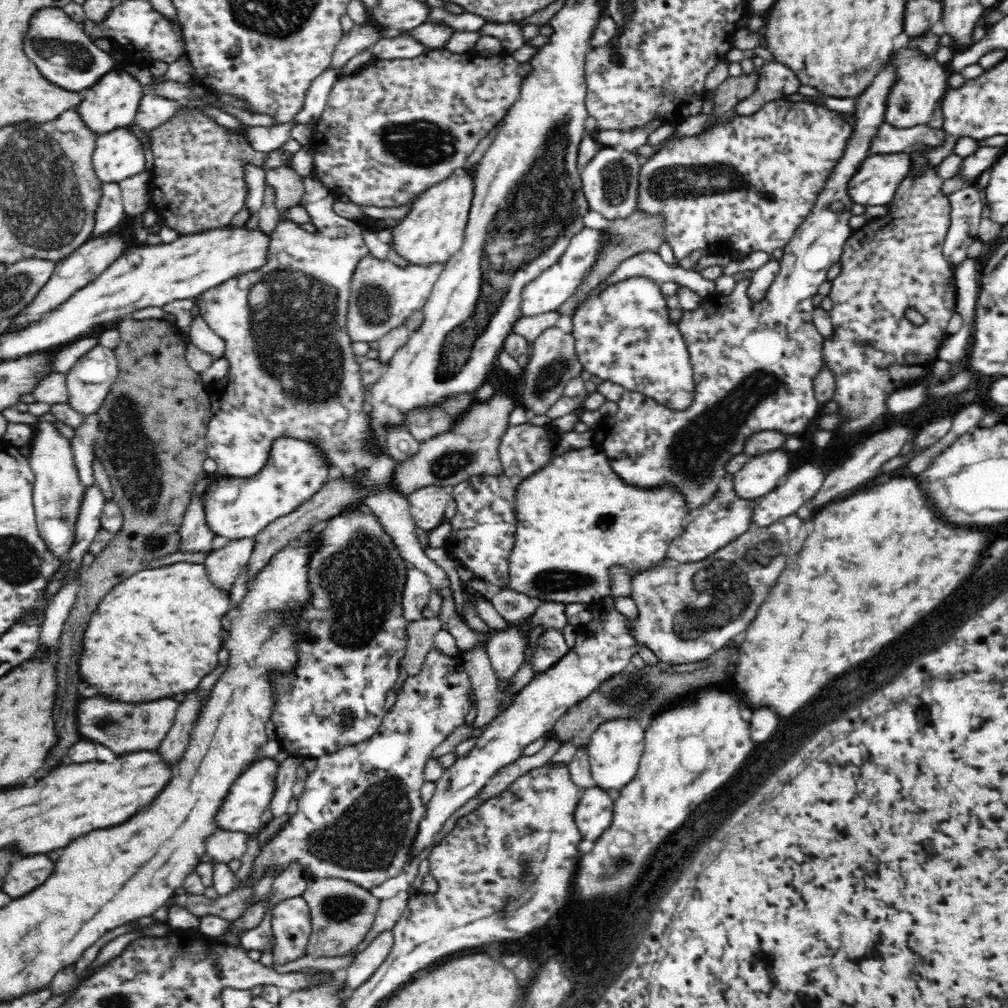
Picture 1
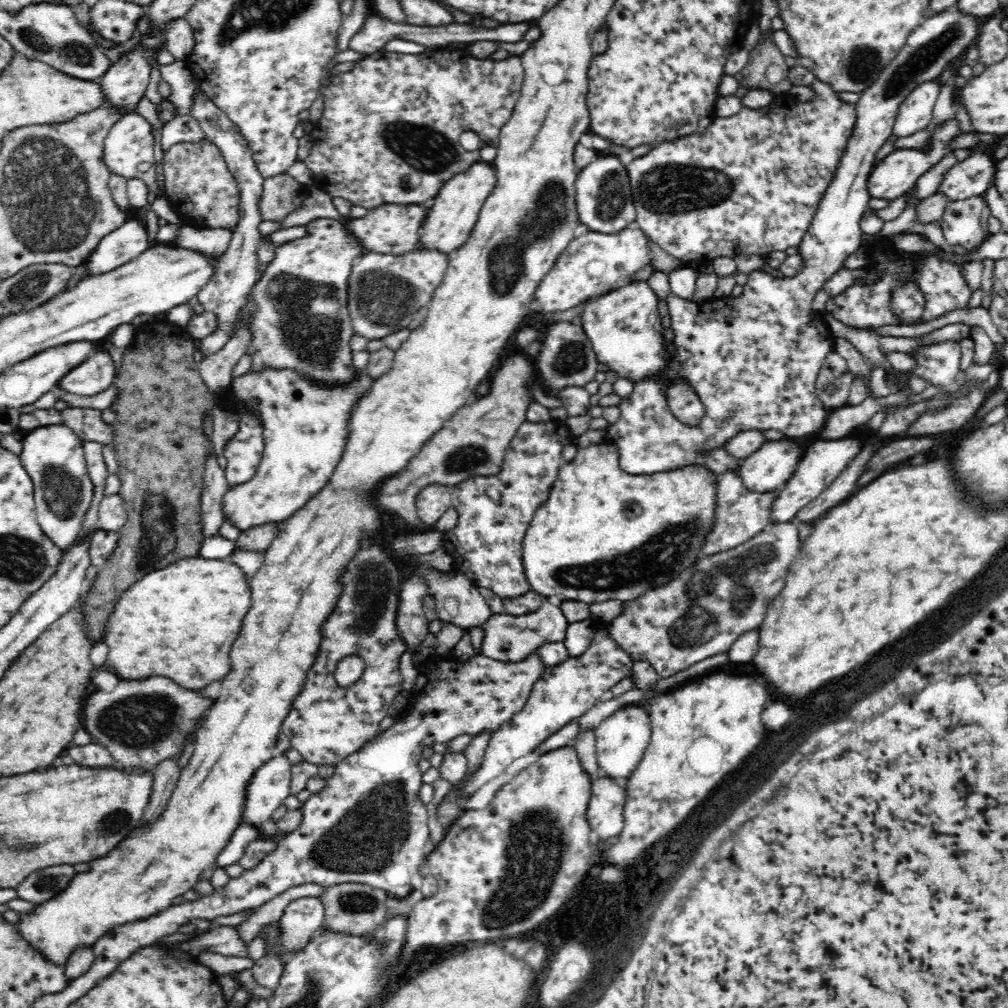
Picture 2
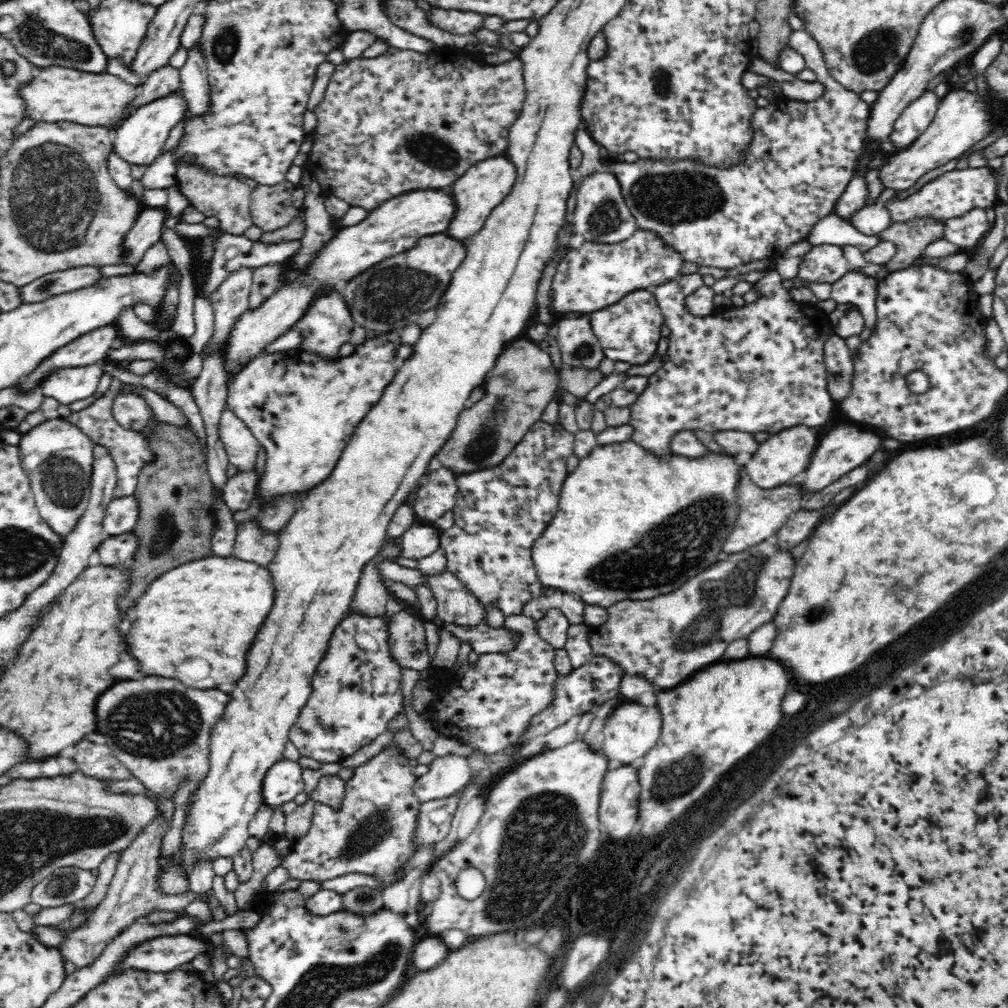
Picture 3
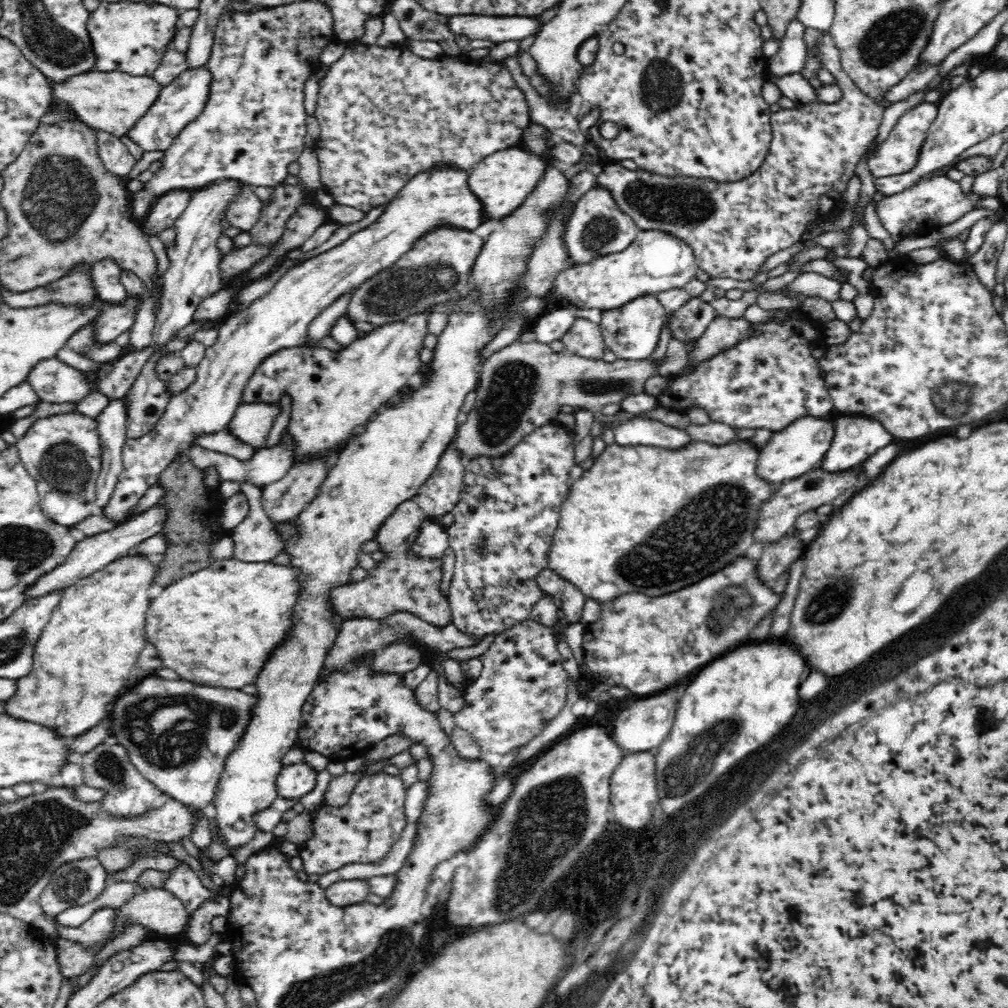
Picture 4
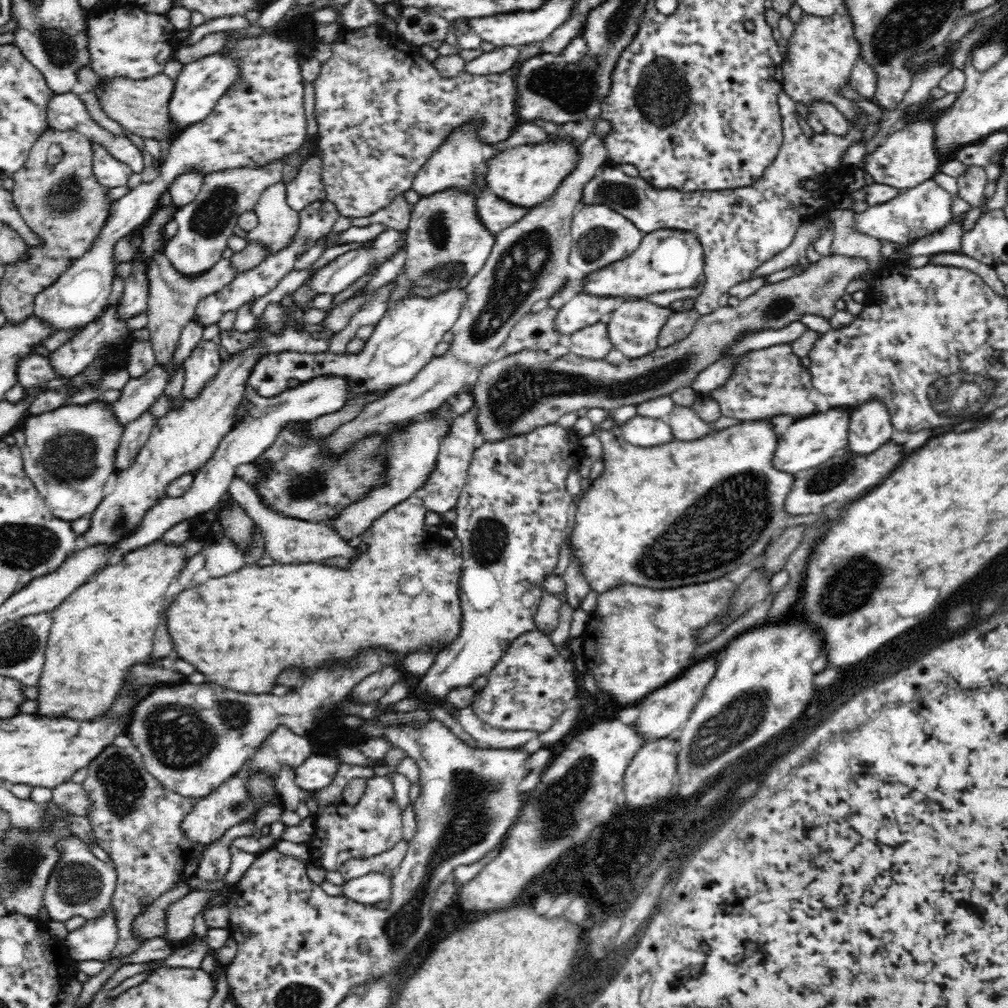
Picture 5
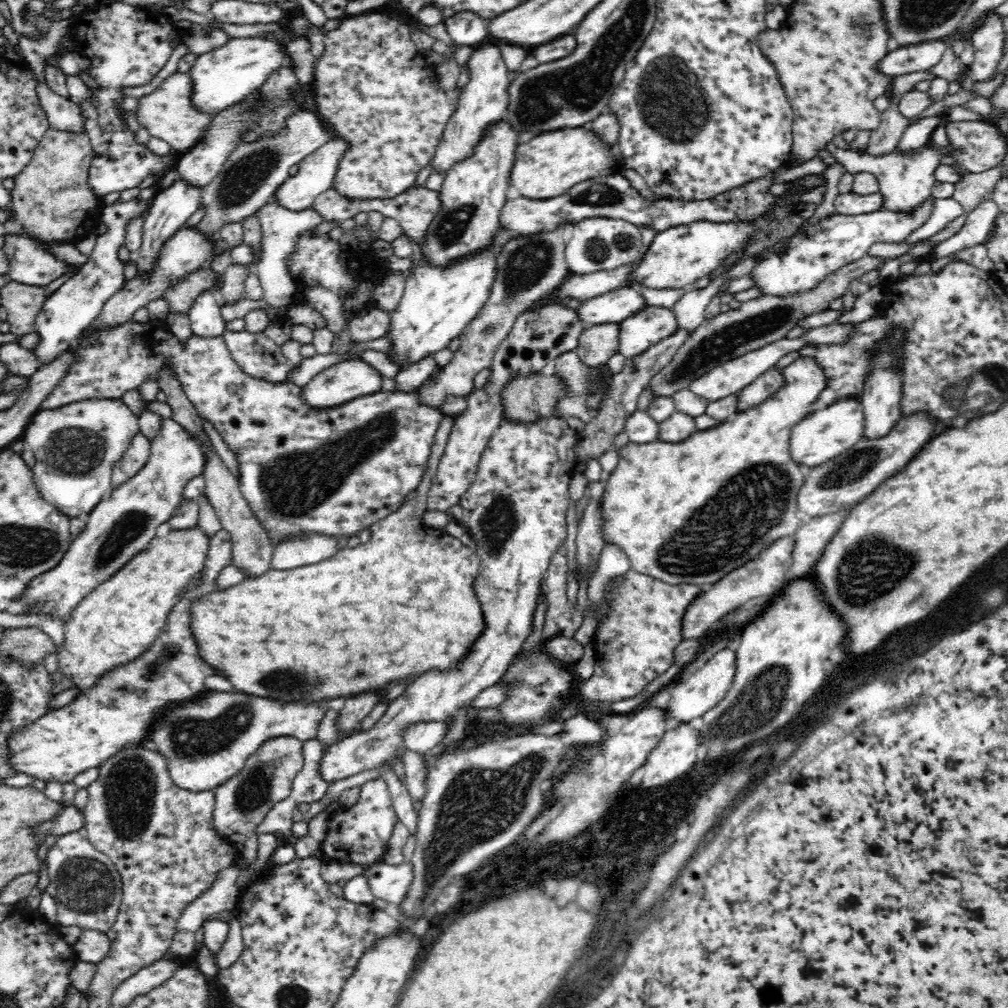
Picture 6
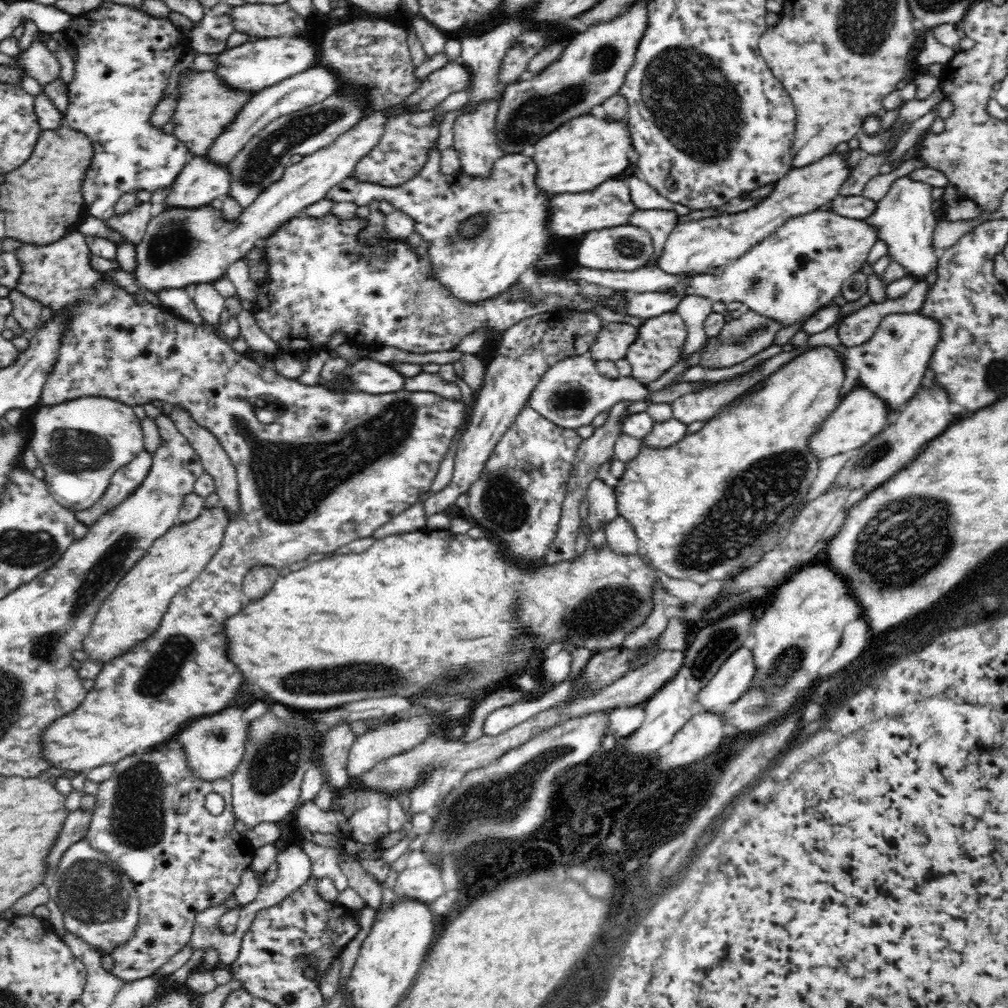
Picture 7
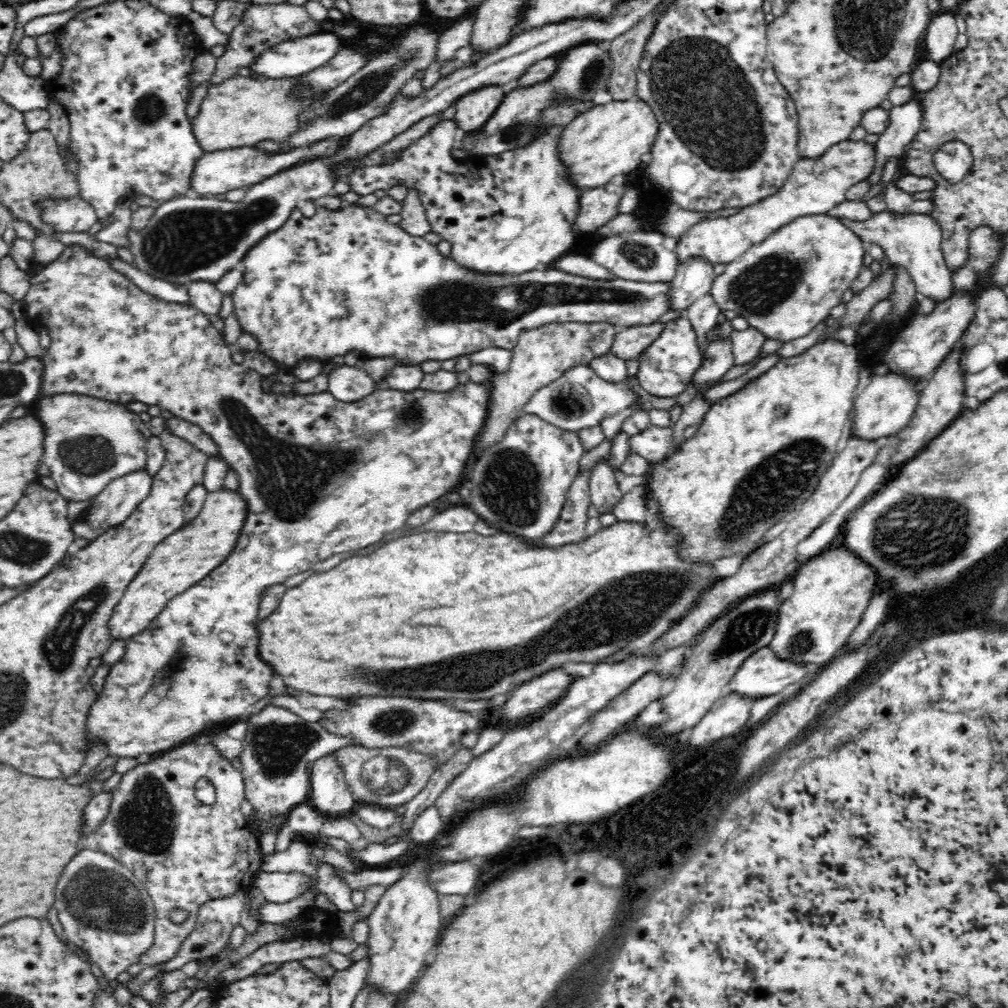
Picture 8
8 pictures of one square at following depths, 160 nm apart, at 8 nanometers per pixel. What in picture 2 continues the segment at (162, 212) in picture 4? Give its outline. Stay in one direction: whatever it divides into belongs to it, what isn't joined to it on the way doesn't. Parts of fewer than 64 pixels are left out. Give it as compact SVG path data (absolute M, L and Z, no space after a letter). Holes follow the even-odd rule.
M128 219L120 228L102 238L96 252L88 257L88 275L105 274L132 262L151 247L145 221Z

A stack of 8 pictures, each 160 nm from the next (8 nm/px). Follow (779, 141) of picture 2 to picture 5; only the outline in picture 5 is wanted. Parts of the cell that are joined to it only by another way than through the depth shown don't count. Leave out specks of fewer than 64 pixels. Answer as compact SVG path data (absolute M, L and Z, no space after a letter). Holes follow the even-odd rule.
M783 90L779 94L779 105L784 135L781 151L773 163L766 167L763 175L750 186L696 193L683 193L676 189L660 190L649 185L640 176L627 176L617 165L608 164L604 166L602 172L598 172L594 178L588 180L582 189L581 206L604 205L629 218L630 222L633 222L636 228L644 233L648 234L660 229L689 230L700 238L700 243L704 247L704 257L706 257L704 260L706 284L696 298L696 311L702 316L718 310L719 298L728 293L729 288L751 280L758 266L788 248L795 238L797 228L802 223L808 223L816 216L823 217L828 210L833 211L836 209L836 198L847 194L843 178L846 178L852 170L842 163L842 154L852 142L863 140L862 131L858 131L854 125L851 125L849 133L844 136L836 136L830 132L814 133L812 138L808 139L798 125L796 103ZM806 178L814 178L820 182L822 192L824 192L823 197L815 198L800 187L800 182Z

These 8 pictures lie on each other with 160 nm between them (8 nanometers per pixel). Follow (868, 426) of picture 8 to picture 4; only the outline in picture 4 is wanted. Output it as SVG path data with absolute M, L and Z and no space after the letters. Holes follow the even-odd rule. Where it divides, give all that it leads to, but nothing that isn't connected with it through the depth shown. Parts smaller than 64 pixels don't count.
M802 417L786 426L786 428L775 431L769 442L759 452L758 476L776 486L810 472L810 470L820 466L832 444L835 432L835 422L829 420L829 417Z

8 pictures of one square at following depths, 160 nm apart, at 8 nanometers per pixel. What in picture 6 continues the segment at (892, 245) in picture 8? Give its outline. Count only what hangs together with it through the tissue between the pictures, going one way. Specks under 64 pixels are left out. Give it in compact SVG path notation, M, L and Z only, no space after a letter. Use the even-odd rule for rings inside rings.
M941 123L931 133L930 143L917 151L902 154L894 151L884 156L872 156L866 153L856 152L851 148L843 150L830 143L827 150L835 157L835 160L842 162L848 173L871 172L876 175L879 182L879 192L882 195L882 209L894 211L894 213L911 213L921 207L928 199L932 199L932 185L935 182L934 170L940 165L942 153L934 146L939 146L941 152L948 146L945 124Z

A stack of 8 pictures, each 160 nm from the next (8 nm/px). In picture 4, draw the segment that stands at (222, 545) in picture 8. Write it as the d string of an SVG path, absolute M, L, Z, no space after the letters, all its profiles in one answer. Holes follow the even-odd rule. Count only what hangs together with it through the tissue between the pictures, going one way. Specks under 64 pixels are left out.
M128 554L126 556L120 556L114 562L103 566L100 570L93 572L90 576L78 579L72 586L65 588L60 596L60 604L52 611L50 620L46 623L46 626L41 632L38 642L34 647L33 665L28 676L17 678L17 691L16 694L7 700L5 714L8 714L14 718L20 718L20 720L26 720L27 722L34 722L38 725L46 726L52 731L56 731L58 735L62 735L65 738L74 738L81 736L84 732L91 730L94 726L97 726L103 719L106 719L110 710L113 708L112 702L116 702L116 698L119 698L122 688L124 688L124 682L130 678L130 670L132 666L136 664L140 652L146 648L146 610L150 606L150 598L148 598L148 589L154 584L155 576L158 574L160 563L152 562L147 556L143 554Z

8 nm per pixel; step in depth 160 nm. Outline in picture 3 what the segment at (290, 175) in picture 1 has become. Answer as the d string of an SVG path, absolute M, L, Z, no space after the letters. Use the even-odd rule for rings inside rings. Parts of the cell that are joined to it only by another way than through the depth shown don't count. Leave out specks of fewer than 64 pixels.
M288 179L274 186L258 185L250 203L253 223L262 232L284 228L303 212L302 191L299 184Z

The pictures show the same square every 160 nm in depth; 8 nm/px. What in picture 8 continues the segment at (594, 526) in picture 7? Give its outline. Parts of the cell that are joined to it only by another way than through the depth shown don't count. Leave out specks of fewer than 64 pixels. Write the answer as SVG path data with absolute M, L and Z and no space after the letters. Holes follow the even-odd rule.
M607 459L598 460L588 474L589 497L599 513L610 513L620 502L621 491L616 482L615 470Z

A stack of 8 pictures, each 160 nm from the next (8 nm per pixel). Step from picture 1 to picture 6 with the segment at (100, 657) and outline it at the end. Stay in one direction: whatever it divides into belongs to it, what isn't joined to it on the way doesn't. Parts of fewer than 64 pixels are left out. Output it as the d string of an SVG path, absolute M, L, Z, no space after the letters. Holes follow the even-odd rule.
M446 415L438 427L432 445L432 454L427 464L426 472L422 477L422 482L418 485L416 498L407 500L398 512L390 514L390 517L378 521L369 529L372 530L372 537L366 543L360 543L355 548L341 547L334 556L311 564L308 566L299 566L295 569L276 570L270 569L267 573L248 579L246 577L238 586L233 586L230 590L216 591L202 598L199 598L194 606L191 606L192 612L192 632L194 638L198 642L200 654L202 658L212 664L214 668L218 668L222 672L222 676L226 676L234 688L242 690L242 692L250 692L256 696L264 696L272 701L276 701L282 705L297 703L316 703L318 701L328 701L334 698L348 698L369 693L370 691L382 690L390 683L394 684L400 681L407 681L410 677L419 677L429 670L452 670L457 669L462 661L466 660L469 655L472 644L481 638L486 630L486 622L484 622L484 614L480 608L480 600L474 592L474 580L477 580L481 573L481 558L473 549L472 545L464 545L459 538L448 534L444 529L433 529L423 526L419 521L419 517L425 509L426 498L431 486L431 482L436 476L438 465L442 455L444 454L447 440L454 426L454 417Z

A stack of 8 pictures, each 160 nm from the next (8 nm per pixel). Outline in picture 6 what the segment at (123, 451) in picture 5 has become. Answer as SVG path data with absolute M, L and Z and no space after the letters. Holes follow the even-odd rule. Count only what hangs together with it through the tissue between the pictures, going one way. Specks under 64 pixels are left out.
M141 432L134 436L123 457L113 466L109 492L122 486L148 462L151 440Z

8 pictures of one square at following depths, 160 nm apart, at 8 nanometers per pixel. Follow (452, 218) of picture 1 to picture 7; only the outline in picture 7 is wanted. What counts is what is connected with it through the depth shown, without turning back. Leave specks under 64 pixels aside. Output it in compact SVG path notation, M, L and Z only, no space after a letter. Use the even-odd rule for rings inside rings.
M592 113L582 114L561 124L535 144L533 159L538 167L536 184L552 195L594 190L630 166L628 152L633 149L627 120L612 120L607 116L598 118Z

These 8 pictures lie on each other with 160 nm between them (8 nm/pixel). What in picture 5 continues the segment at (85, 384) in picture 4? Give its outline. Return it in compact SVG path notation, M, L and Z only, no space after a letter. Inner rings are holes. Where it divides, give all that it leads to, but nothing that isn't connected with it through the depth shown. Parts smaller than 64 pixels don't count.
M32 352L18 360L17 383L27 388L40 386L46 391L62 390L69 385L70 379L59 380L50 365L50 359Z

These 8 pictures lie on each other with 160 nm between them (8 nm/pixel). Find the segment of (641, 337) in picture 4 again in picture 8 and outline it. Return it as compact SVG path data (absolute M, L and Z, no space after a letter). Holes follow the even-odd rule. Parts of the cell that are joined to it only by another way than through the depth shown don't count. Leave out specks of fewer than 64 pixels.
M685 316L666 323L662 334L638 358L640 371L637 374L642 388L660 398L675 397L693 383L694 374L703 361L703 350L692 323Z

